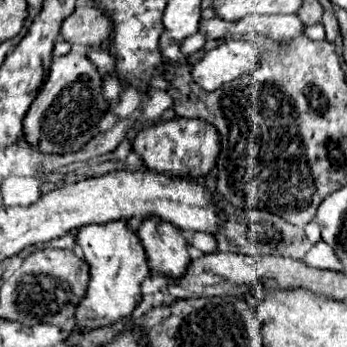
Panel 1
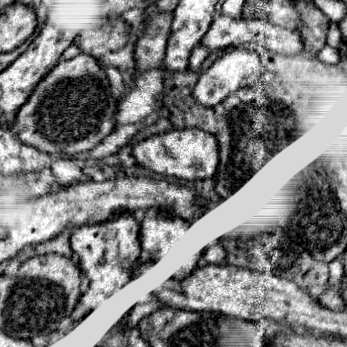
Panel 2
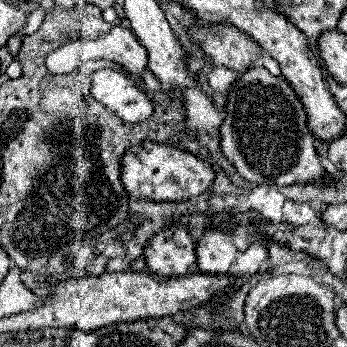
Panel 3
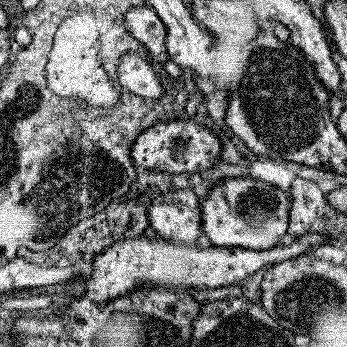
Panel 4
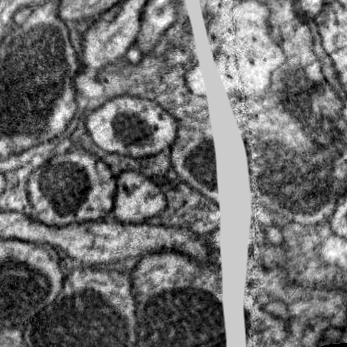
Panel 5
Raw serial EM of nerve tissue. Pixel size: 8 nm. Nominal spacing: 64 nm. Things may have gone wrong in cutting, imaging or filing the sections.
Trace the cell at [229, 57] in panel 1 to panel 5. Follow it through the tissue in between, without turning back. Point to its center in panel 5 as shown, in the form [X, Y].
[176, 58]

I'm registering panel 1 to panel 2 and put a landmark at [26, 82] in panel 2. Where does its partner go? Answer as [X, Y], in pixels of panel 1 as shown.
[22, 84]

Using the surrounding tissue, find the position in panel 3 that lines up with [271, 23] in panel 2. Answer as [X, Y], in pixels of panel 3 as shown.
[75, 43]

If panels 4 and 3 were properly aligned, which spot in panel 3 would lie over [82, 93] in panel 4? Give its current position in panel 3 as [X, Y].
[71, 114]

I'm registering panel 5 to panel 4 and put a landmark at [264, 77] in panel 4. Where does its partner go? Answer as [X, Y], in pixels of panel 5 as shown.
[44, 63]

